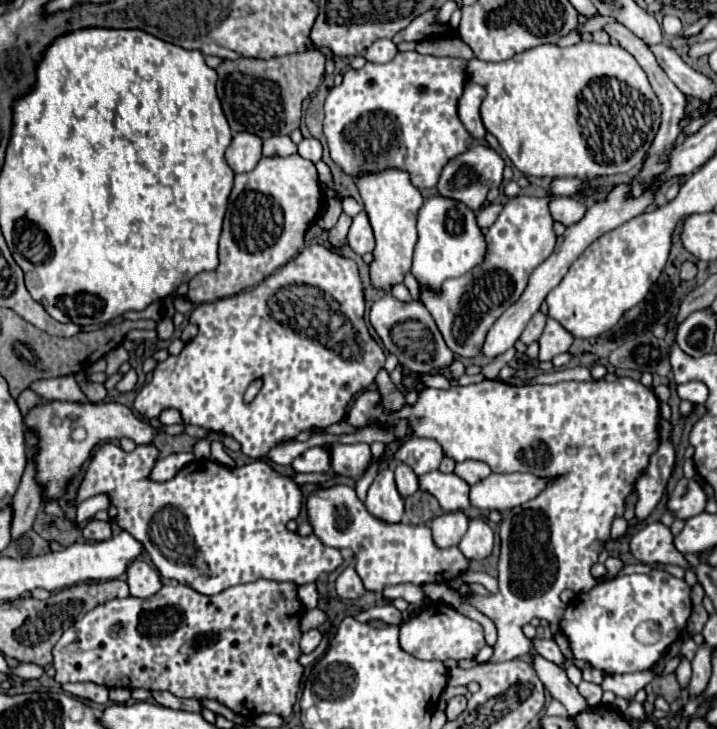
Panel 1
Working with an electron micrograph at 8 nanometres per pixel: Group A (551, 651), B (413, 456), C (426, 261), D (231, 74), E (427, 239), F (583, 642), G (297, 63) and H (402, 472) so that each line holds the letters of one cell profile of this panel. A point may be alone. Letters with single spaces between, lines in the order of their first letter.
A
B
C E
D G
F
H

